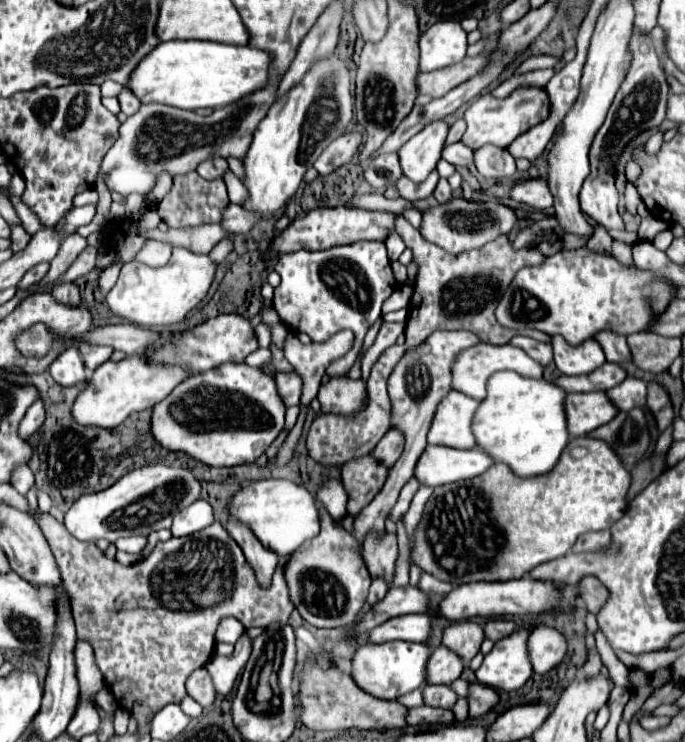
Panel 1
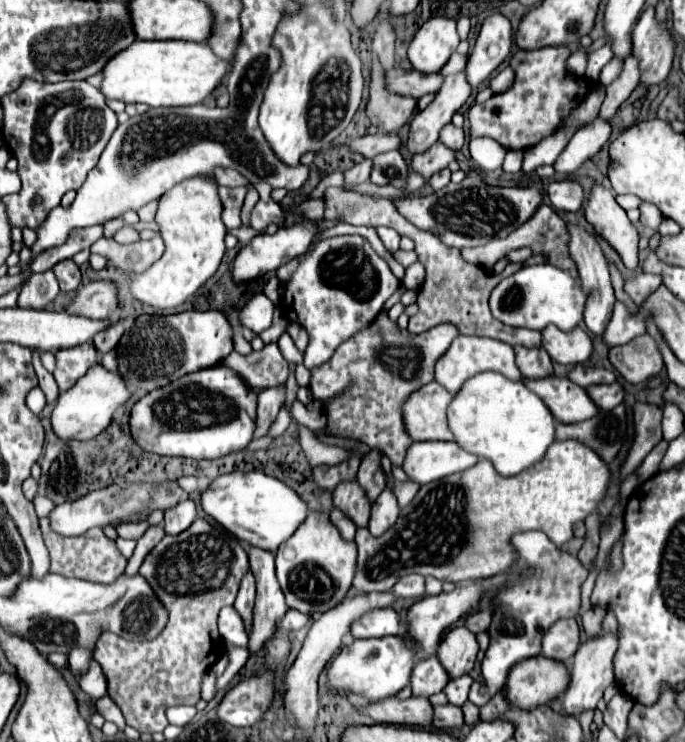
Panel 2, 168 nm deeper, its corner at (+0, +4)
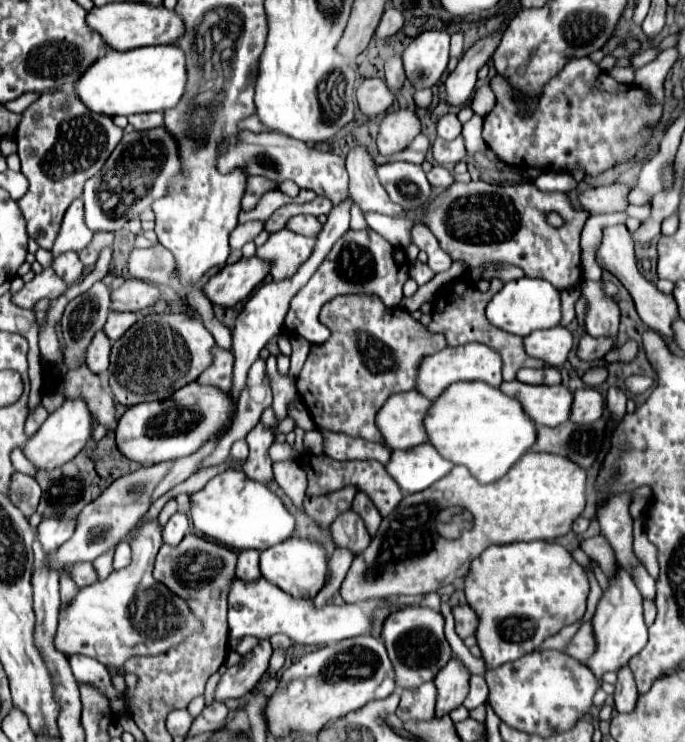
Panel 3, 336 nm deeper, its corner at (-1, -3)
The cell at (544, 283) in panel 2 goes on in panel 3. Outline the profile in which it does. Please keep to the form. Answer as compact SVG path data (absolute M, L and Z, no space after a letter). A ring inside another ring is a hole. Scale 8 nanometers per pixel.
M523 276L519 280L505 282L503 288L487 304L487 318L493 326L497 326L505 332L517 334L517 336L529 336L535 330L559 326L559 320L561 320L559 290L555 290L551 286L551 282L547 282L543 278Z

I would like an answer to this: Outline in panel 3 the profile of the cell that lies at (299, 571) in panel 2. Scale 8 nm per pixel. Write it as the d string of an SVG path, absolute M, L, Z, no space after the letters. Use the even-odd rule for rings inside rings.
M293 536L283 540L283 544L275 544L275 548L263 550L259 560L259 570L267 582L289 592L293 598L315 598L317 592L327 582L325 548L315 540L303 540Z

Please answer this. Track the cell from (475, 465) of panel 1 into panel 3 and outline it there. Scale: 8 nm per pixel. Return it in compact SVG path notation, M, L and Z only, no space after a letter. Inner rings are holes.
M419 444L407 450L393 450L385 468L405 494L413 494L447 476L453 464L441 458L431 444Z

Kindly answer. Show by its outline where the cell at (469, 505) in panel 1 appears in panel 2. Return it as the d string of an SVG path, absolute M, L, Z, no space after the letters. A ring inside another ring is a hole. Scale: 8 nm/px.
M570 439L550 445L542 463L514 477L498 475L494 465L482 459L462 473L422 485L412 503L400 511L394 529L380 539L360 527L356 531L358 571L354 587L364 593L390 591L408 573L432 575L452 583L504 573L518 561L510 545L512 535L542 529L556 547L564 547L574 537L574 523L584 521L600 507L610 489L610 479L610 467L598 459L598 453Z

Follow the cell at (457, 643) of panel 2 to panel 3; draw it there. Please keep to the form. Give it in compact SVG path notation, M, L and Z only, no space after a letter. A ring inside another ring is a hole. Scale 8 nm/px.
M451 658L447 666L437 674L437 706L435 716L447 716L451 710L459 708L467 696L469 688L469 670L457 658Z

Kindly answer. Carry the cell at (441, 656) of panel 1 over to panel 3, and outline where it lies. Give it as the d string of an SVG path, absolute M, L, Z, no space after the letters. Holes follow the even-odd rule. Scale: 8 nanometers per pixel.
M425 682L415 690L405 690L401 694L399 708L395 712L399 720L431 720L435 716L435 684Z

